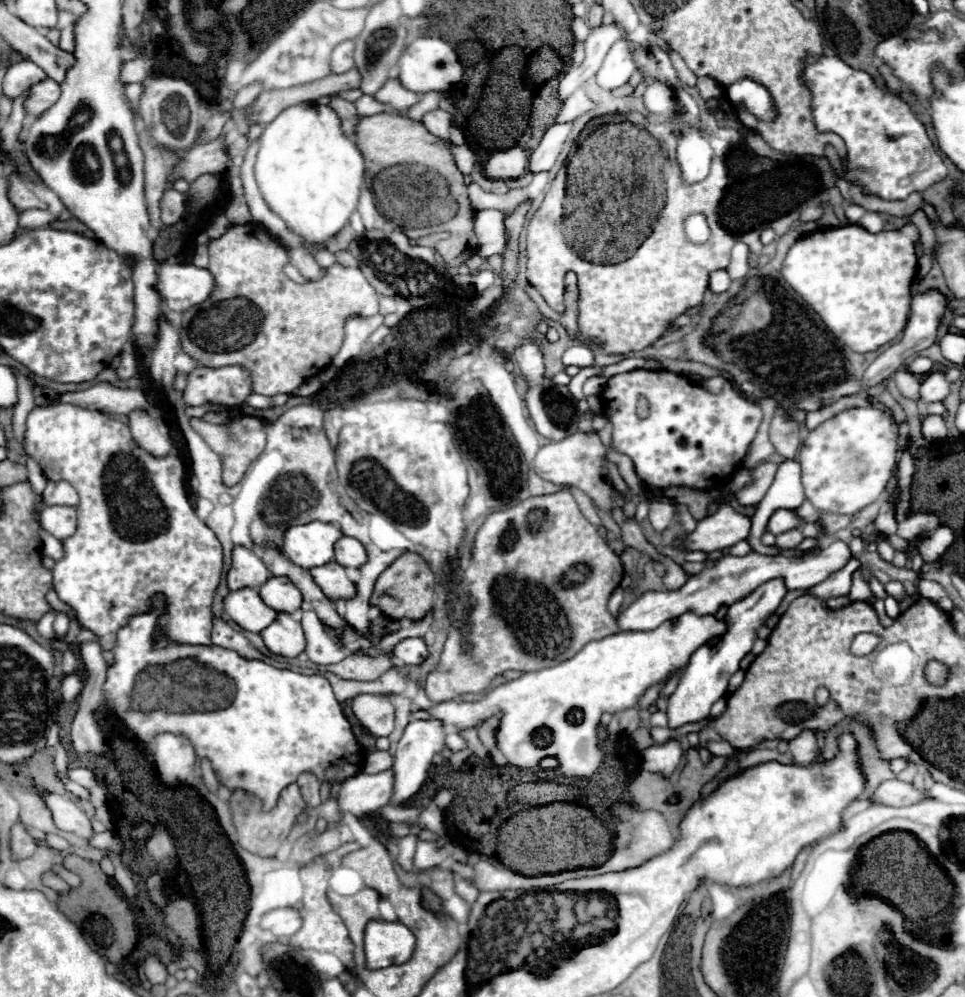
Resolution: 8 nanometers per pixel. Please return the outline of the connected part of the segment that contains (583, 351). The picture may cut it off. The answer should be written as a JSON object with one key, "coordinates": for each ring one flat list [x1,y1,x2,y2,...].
{"coordinates":[[576,345,570,347,564,357,562,357,564,365,576,365,576,367,590,367,594,365,594,353,588,345]]}

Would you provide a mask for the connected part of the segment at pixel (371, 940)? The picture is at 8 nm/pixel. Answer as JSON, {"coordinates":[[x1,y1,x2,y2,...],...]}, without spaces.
{"coordinates":[[370,921,366,925,366,965,368,969,384,969,388,965,402,965,402,961,410,959,414,953,414,933,406,929,402,923,386,923,386,921]]}

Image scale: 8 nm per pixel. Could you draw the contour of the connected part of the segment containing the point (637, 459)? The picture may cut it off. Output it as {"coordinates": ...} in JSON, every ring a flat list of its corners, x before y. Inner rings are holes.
{"coordinates":[[636,369,630,373,614,375,608,379,602,391,602,405,606,415,612,421,612,449,616,453,624,453,634,461,638,479,650,491,664,491,668,487,688,487,688,489,710,489,724,487,726,481,734,477,734,473,742,467,748,445,752,443,758,425,762,421,762,411,756,401,742,395,732,381,726,381,720,393,710,393,702,385,658,369],[638,397,646,397,648,401,648,417,638,417]]}

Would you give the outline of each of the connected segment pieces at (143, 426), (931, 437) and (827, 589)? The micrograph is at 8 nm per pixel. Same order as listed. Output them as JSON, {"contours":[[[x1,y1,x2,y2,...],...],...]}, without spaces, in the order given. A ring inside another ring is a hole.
{"contours":[[[136,411,128,415,128,427,138,447,146,449,146,453,150,453,152,457,170,455,172,449,170,431,160,417]],[[926,415,922,421,922,435,926,441,942,441,946,439,946,425,940,415]],[[852,558,852,561,848,563,852,569,840,569,838,573,832,573,826,581,814,585,814,589,808,589,810,595,818,597,820,601,828,601,832,597,842,597,842,595,848,595,850,593,850,587,852,587,852,573,854,569,858,569,861,565,857,558]]]}

